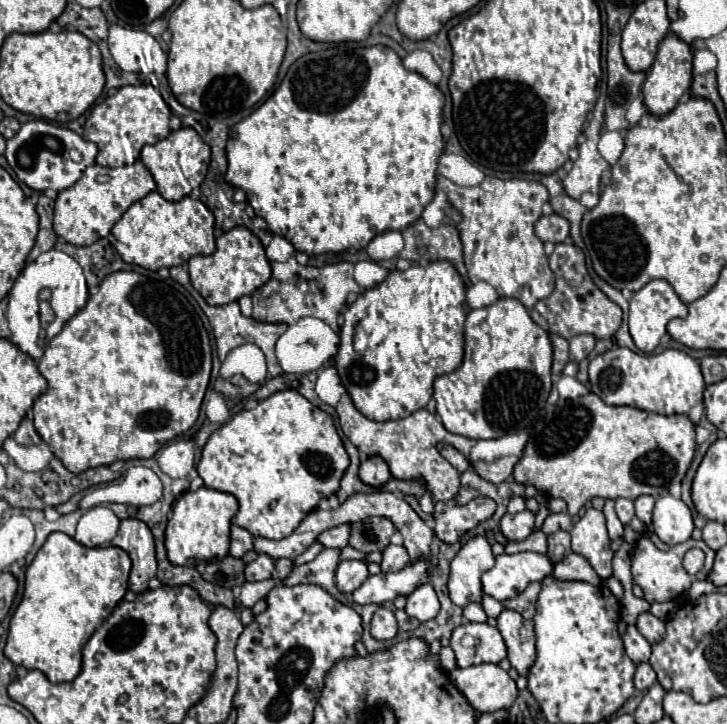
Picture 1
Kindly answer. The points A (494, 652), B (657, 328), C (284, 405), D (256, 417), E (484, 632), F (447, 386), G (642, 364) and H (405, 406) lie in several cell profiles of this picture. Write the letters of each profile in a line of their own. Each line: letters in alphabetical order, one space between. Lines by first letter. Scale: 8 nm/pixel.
A E
B
C D
F
G
H

